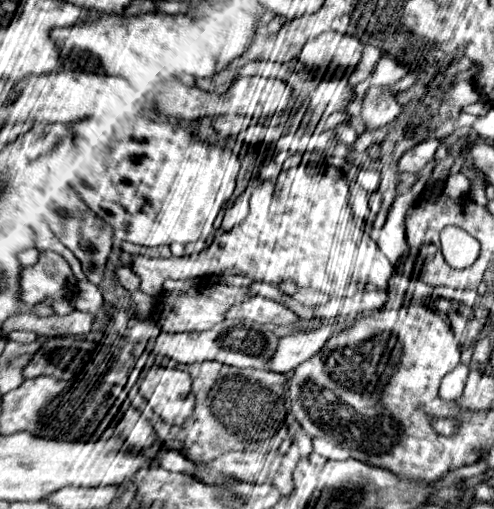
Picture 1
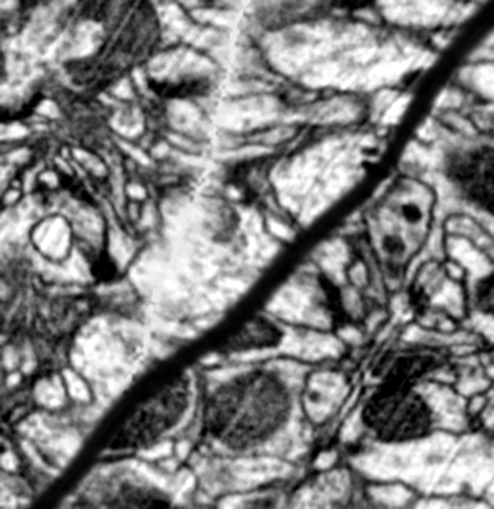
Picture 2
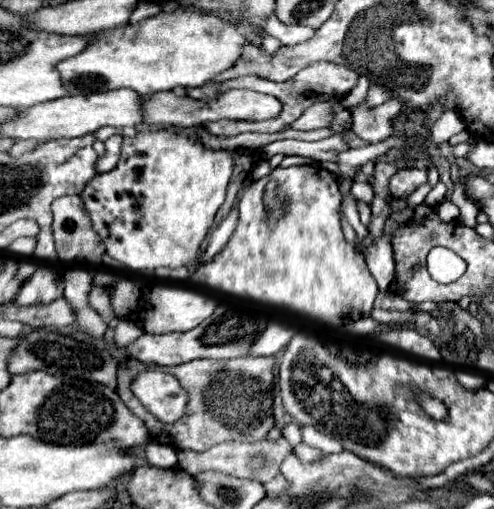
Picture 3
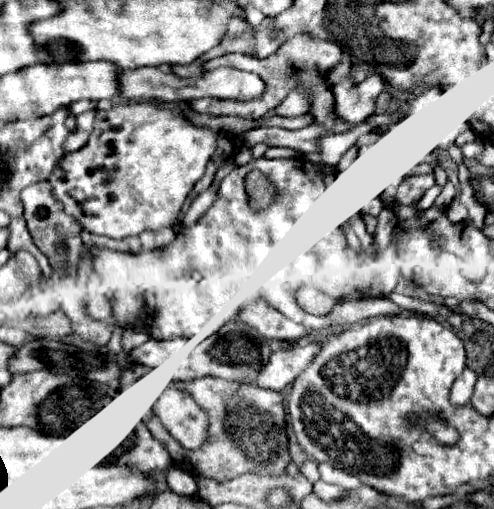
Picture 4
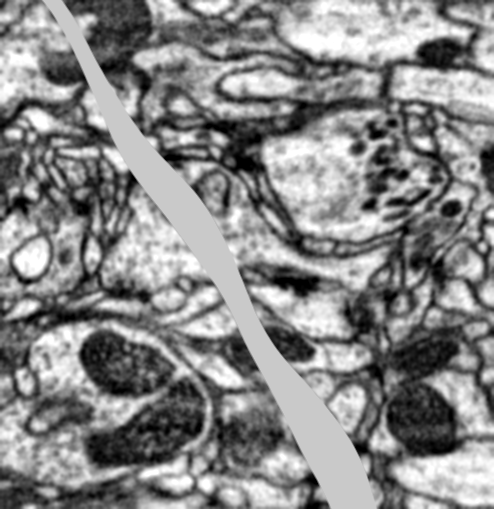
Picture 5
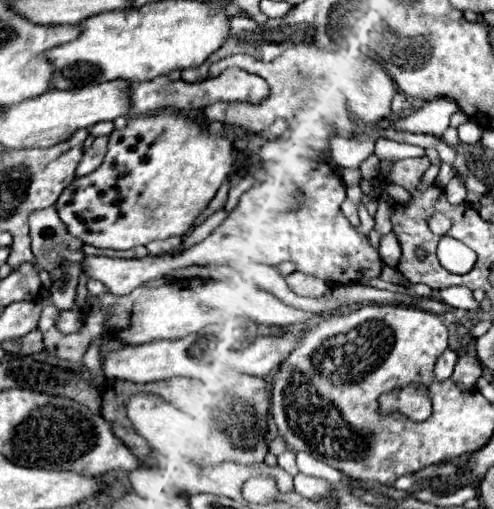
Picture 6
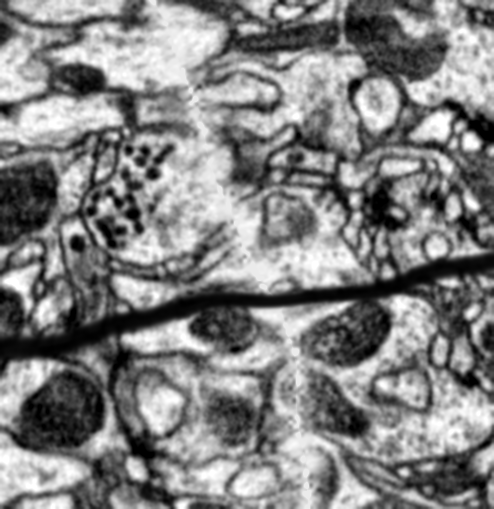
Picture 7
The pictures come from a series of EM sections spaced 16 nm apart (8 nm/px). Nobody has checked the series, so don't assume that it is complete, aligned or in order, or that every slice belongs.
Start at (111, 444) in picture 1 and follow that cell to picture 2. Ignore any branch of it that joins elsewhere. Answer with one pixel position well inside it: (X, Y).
(439, 462)

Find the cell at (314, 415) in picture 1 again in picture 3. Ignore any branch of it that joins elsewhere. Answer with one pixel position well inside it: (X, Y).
(357, 367)

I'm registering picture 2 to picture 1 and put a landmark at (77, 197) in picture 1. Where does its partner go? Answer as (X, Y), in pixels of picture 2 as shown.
(391, 190)

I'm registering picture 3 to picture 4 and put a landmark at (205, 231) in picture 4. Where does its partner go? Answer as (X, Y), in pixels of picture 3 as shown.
(220, 271)

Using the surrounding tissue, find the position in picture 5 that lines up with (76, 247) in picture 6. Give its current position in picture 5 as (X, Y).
(414, 228)

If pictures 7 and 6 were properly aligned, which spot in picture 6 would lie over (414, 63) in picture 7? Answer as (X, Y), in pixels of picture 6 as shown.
(403, 56)

